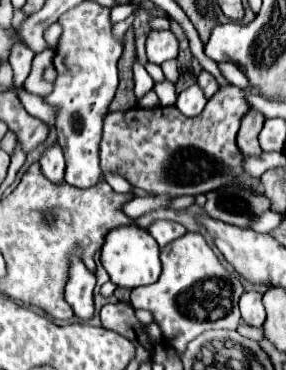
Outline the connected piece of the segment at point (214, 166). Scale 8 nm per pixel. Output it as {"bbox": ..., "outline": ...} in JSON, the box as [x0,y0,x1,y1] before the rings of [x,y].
{"bbox":[99,86,259,196],"outline":[[[227,86],[219,88],[205,110],[195,118],[183,116],[175,106],[111,112],[105,116],[103,140],[99,144],[101,172],[115,172],[135,188],[153,196],[197,196],[231,184],[255,188],[259,192],[259,180],[243,172],[243,154],[235,144],[239,120],[247,110],[249,104],[241,88]]]}

